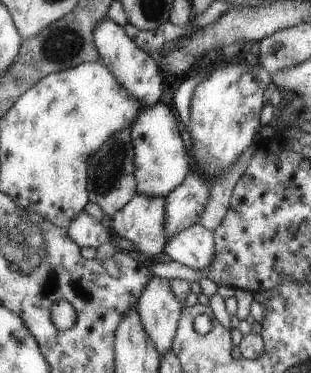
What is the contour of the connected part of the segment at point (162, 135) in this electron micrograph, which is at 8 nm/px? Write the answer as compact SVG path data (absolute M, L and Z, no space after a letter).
M165 104L141 108L130 126L134 147L136 192L150 198L167 197L189 175L189 154L179 133L180 122Z

